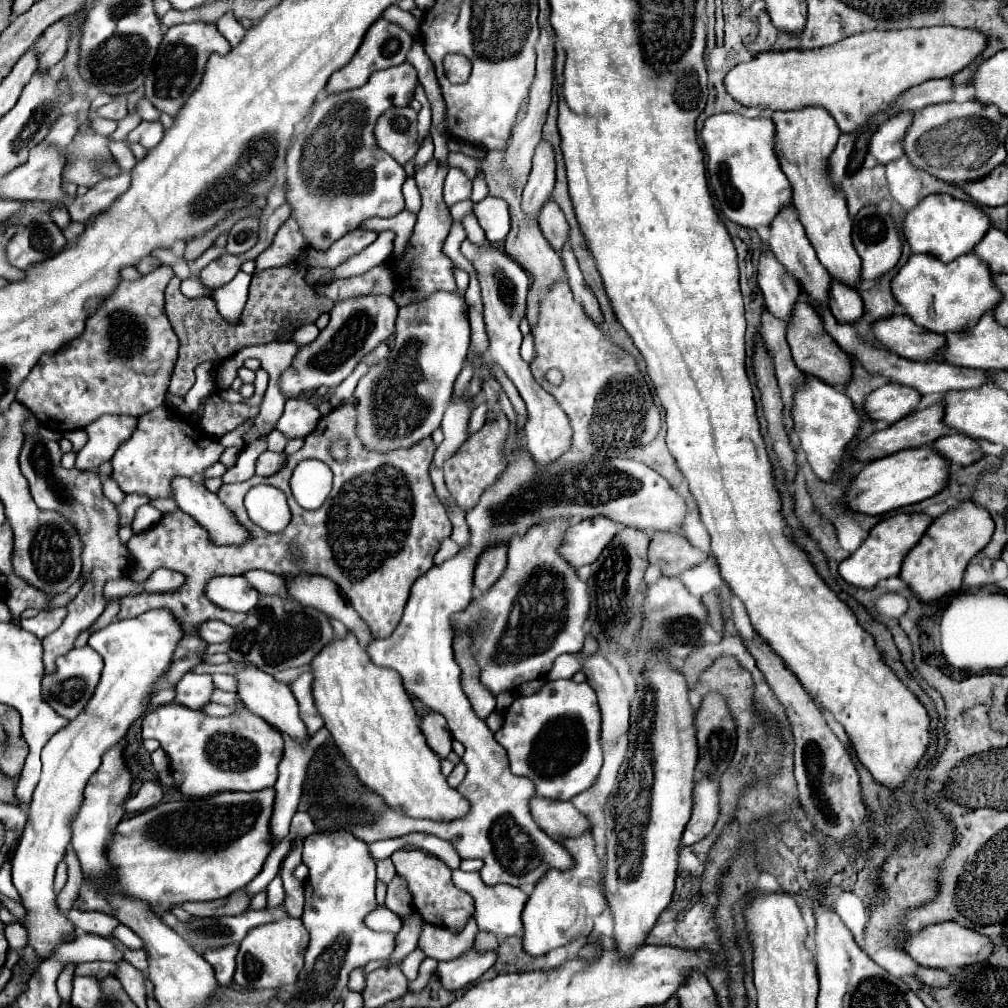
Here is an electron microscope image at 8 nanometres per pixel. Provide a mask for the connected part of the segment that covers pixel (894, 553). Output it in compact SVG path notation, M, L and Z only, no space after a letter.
M897 513L893 517L887 517L885 521L879 521L869 531L869 537L863 541L863 545L839 565L839 575L847 583L853 583L855 587L865 587L865 589L875 587L881 579L895 577L901 571L903 559L919 543L919 539L923 537L931 521L933 517L929 517L927 513Z

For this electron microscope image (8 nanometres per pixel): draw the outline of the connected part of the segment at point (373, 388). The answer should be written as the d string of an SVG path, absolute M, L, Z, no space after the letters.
M437 291L425 301L399 309L391 357L383 365L373 365L353 395L359 413L357 435L367 449L389 451L411 447L441 425L441 417L451 403L453 383L463 369L471 343L467 313L465 295L449 291Z

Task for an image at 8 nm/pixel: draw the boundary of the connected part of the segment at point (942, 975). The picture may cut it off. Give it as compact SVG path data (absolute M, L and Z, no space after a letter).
M919 969L915 977L929 987L949 987L953 983L953 975L943 969Z

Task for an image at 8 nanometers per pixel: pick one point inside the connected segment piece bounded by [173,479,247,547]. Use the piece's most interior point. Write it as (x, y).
(206, 508)

